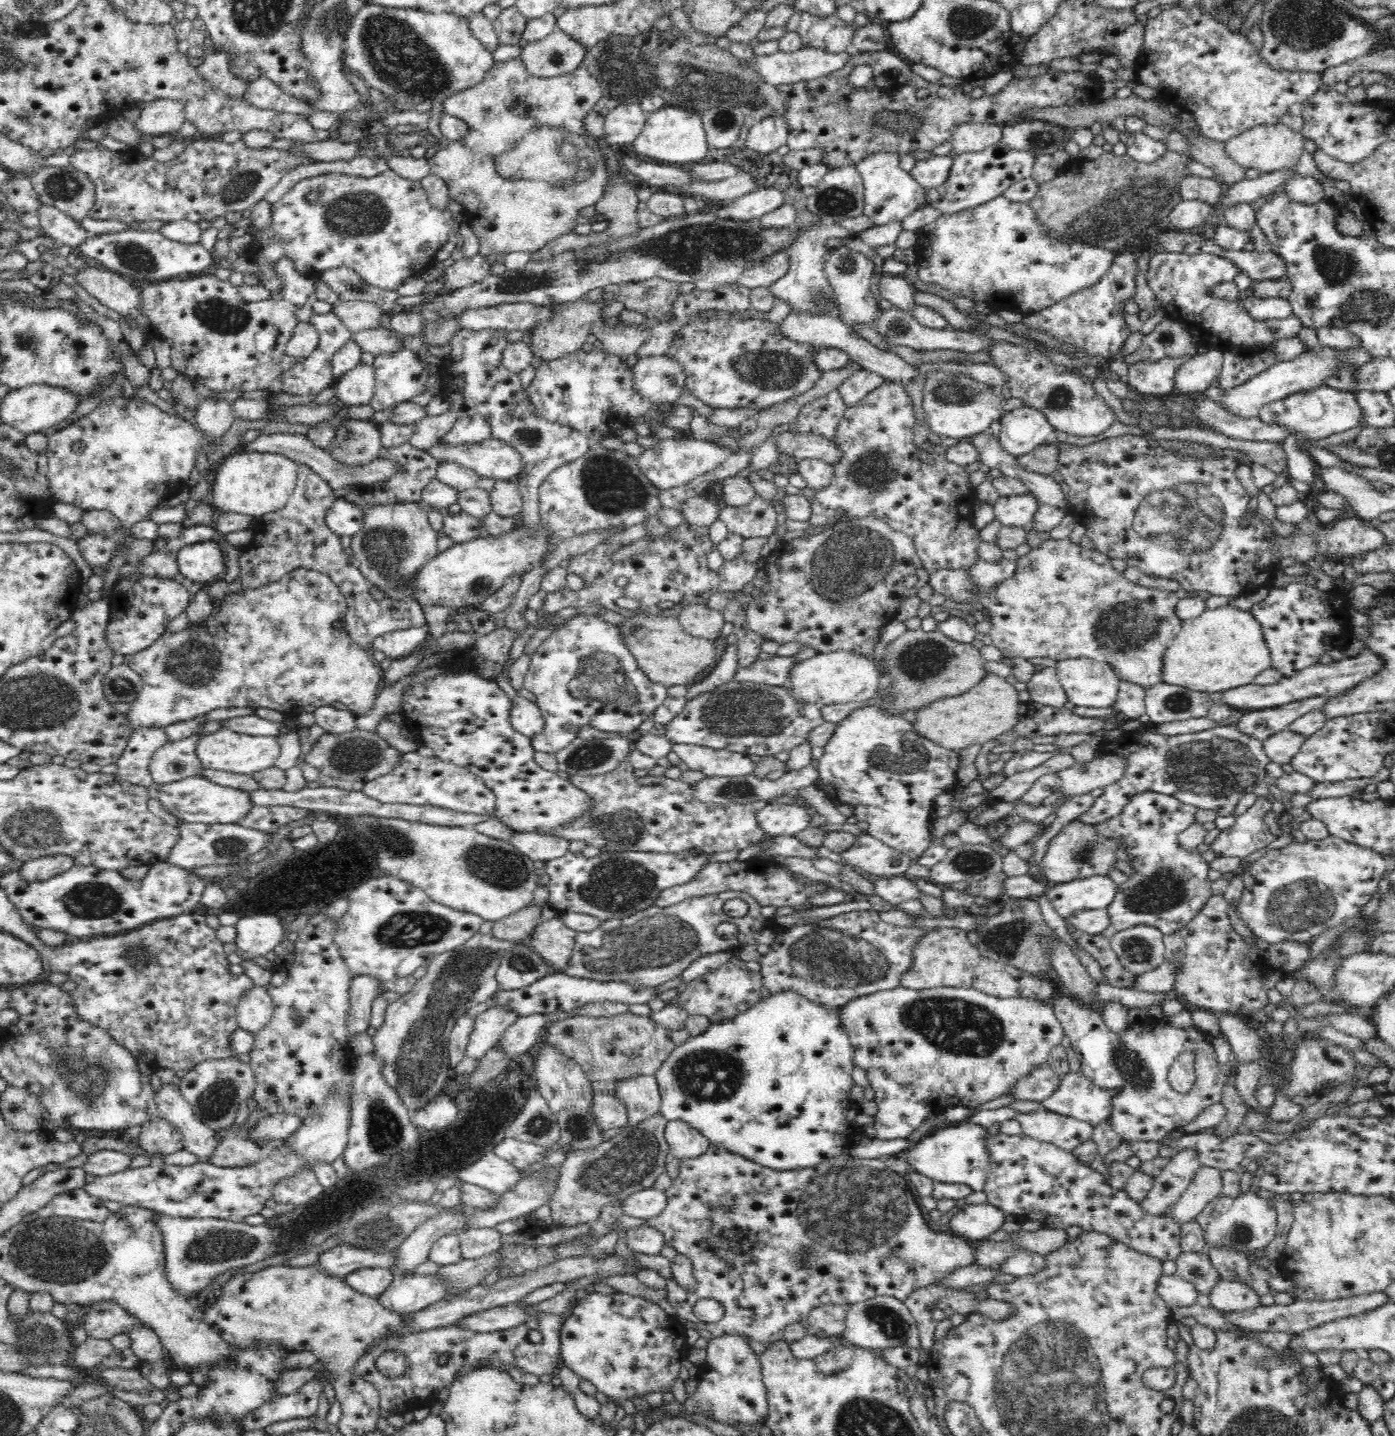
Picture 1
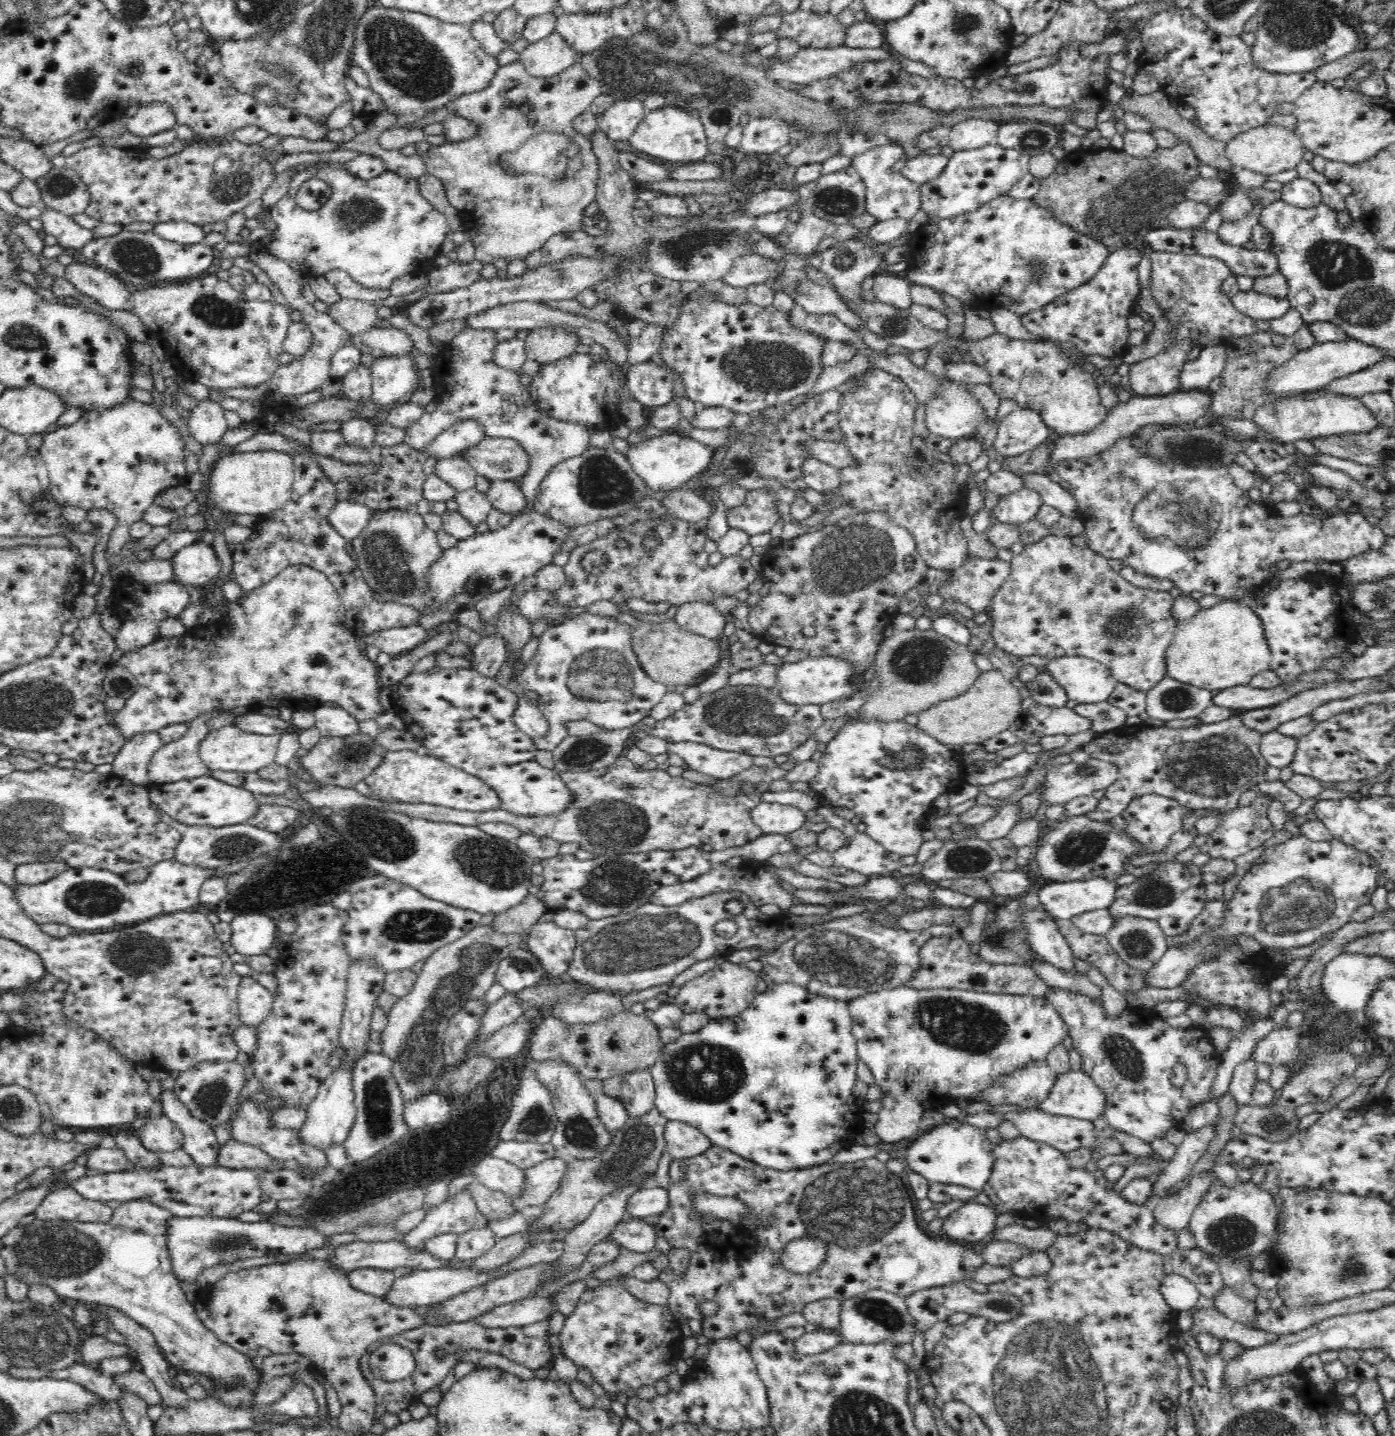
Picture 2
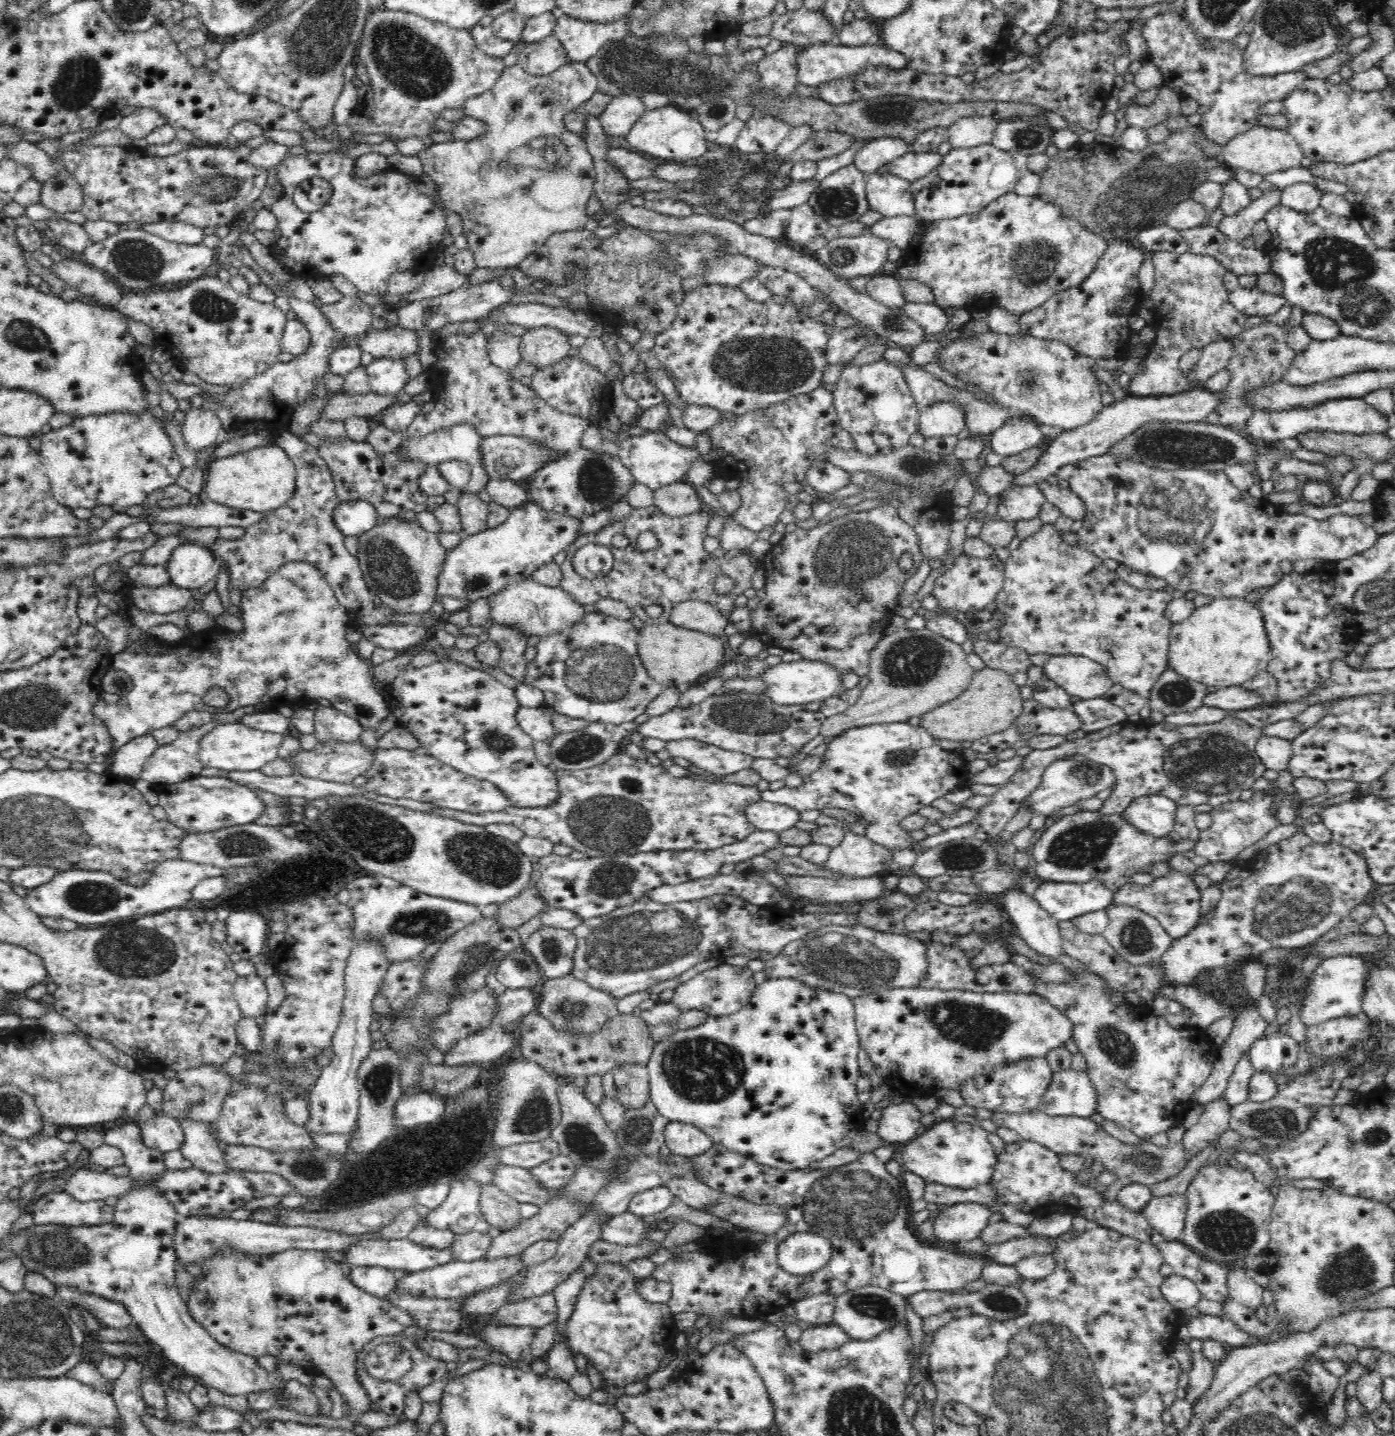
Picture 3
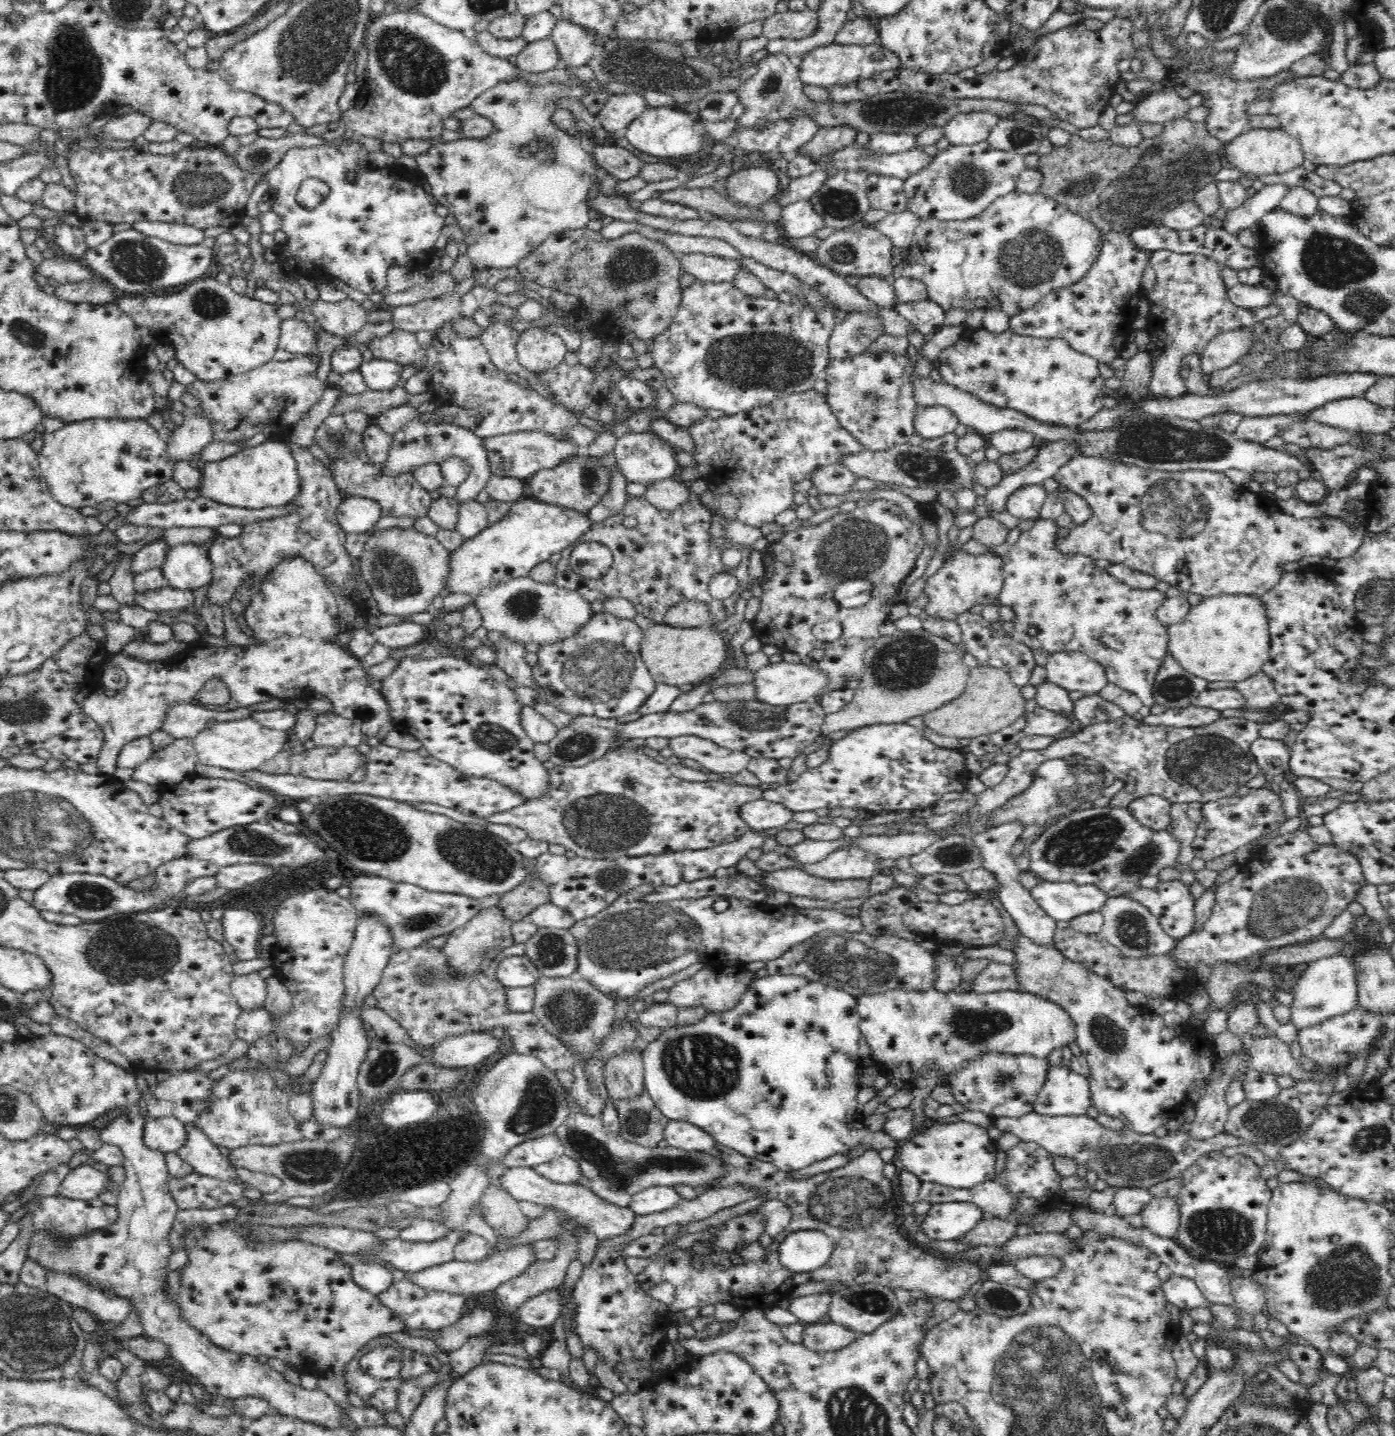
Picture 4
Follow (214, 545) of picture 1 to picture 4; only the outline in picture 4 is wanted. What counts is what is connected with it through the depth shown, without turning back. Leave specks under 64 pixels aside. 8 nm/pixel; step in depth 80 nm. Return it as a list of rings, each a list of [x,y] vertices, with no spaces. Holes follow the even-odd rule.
[[[194,543],[168,549],[160,567],[168,587],[175,590],[193,592],[212,580],[212,563],[209,555],[200,553],[200,548]]]

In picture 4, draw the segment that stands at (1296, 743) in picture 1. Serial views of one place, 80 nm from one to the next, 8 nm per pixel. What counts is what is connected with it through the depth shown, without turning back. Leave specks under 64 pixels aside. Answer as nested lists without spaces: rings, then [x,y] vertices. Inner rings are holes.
[[[1258,737],[1250,745],[1250,752],[1265,778],[1271,781],[1289,770],[1290,749],[1283,740]]]

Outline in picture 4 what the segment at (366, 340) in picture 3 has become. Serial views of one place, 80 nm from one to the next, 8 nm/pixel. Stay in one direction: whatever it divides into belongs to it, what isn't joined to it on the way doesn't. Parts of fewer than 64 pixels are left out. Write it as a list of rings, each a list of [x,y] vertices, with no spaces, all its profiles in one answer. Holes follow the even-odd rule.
[[[448,319],[444,321],[432,333],[432,340],[428,344],[428,348],[421,348],[416,335],[413,332],[405,332],[402,330],[392,330],[382,337],[374,337],[370,340],[370,350],[374,358],[392,360],[399,364],[403,369],[408,366],[414,366],[416,372],[426,372],[430,377],[437,396],[446,398],[446,402],[450,400],[449,405],[430,410],[421,410],[419,418],[422,421],[430,421],[430,423],[452,423],[459,427],[471,430],[481,439],[495,438],[502,434],[522,432],[522,431],[544,431],[547,434],[554,434],[557,438],[568,438],[568,427],[578,423],[572,411],[566,409],[562,405],[546,399],[540,393],[537,393],[532,386],[522,387],[519,384],[508,380],[508,375],[500,370],[490,358],[487,348],[479,338],[461,337],[454,328],[454,320]]]

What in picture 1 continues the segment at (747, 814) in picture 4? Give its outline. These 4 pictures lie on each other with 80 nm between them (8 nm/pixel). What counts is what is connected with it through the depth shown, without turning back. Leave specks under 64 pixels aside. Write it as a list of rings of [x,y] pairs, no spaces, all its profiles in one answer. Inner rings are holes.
[[[768,803],[756,813],[756,818],[766,834],[794,837],[810,824],[811,814],[811,810],[802,806]]]

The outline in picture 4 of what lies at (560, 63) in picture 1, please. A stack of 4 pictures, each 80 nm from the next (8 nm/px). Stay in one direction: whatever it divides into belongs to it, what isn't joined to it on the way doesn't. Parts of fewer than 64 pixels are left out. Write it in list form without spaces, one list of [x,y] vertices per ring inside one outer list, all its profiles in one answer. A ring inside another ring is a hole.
[[[551,38],[532,42],[520,54],[517,54],[517,65],[528,72],[546,72],[559,66],[556,45]]]

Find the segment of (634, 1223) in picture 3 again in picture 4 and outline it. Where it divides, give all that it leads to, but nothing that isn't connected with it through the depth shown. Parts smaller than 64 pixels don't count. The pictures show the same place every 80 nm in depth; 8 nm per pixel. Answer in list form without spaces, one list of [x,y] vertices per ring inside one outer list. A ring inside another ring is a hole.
[[[508,1167],[499,1178],[500,1186],[504,1187],[518,1201],[534,1202],[535,1204],[563,1212],[579,1226],[594,1233],[598,1240],[625,1233],[633,1223],[635,1212],[629,1207],[620,1207],[604,1198],[600,1199],[589,1186],[582,1183],[557,1183],[538,1174],[533,1167]]]

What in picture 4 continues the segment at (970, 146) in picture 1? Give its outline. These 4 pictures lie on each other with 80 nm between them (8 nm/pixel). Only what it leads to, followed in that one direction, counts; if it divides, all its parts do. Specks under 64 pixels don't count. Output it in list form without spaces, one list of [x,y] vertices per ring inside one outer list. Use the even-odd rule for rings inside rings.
[[[960,112],[938,128],[948,144],[961,145],[987,140],[990,129],[1002,118],[994,112]]]

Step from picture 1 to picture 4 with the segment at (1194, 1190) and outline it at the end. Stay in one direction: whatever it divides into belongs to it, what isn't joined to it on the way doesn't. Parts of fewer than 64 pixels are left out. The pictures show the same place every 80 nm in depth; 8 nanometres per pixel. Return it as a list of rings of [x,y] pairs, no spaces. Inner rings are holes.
[[[1152,1197],[1151,1202],[1142,1209],[1143,1226],[1150,1232],[1164,1237],[1175,1238],[1179,1225],[1179,1208],[1171,1197]]]

